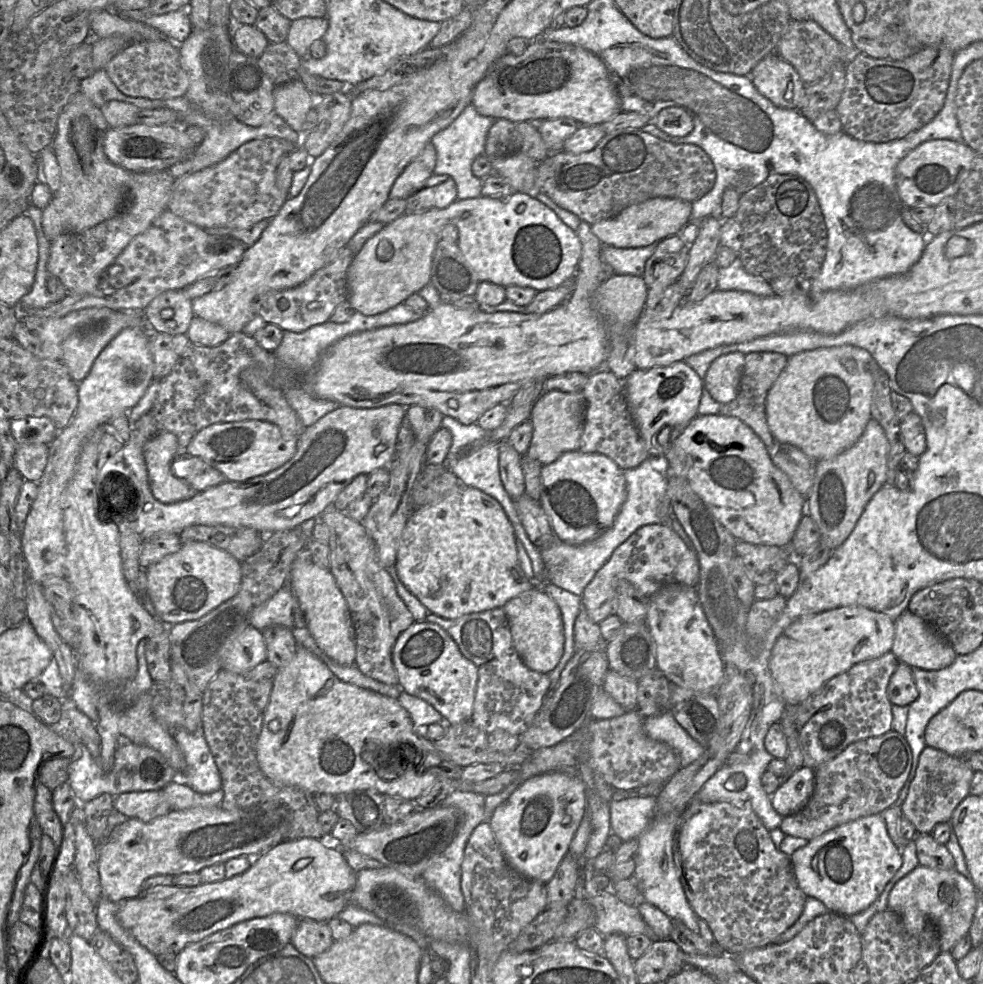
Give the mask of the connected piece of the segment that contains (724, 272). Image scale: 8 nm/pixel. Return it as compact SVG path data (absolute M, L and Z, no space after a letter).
M737 256L730 266L718 270L717 289L738 290L760 296L775 295L768 281L760 276L749 274Z

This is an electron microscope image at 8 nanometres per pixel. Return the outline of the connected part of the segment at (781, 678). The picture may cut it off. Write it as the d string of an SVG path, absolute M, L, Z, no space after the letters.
M850 605L806 615L790 624L777 638L769 659L775 692L785 704L796 705L816 692L825 682L855 664L889 653L895 636L895 620L869 608Z

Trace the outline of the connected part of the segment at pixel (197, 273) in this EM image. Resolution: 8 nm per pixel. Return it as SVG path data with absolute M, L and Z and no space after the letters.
M166 209L146 231L135 236L102 272L95 291L85 295L68 294L62 301L46 308L17 307L17 310L21 315L45 318L60 318L72 311L94 307L143 312L163 292L184 290L204 276L237 265L246 249L240 240L228 235L209 234Z

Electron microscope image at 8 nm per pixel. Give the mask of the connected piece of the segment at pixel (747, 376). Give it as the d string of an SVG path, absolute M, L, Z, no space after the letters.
M751 352L745 354L745 363L737 396L729 403L720 404L720 415L736 417L744 422L766 447L770 447L775 441L766 421L766 397L768 391L787 365L787 362L788 357L777 352Z

